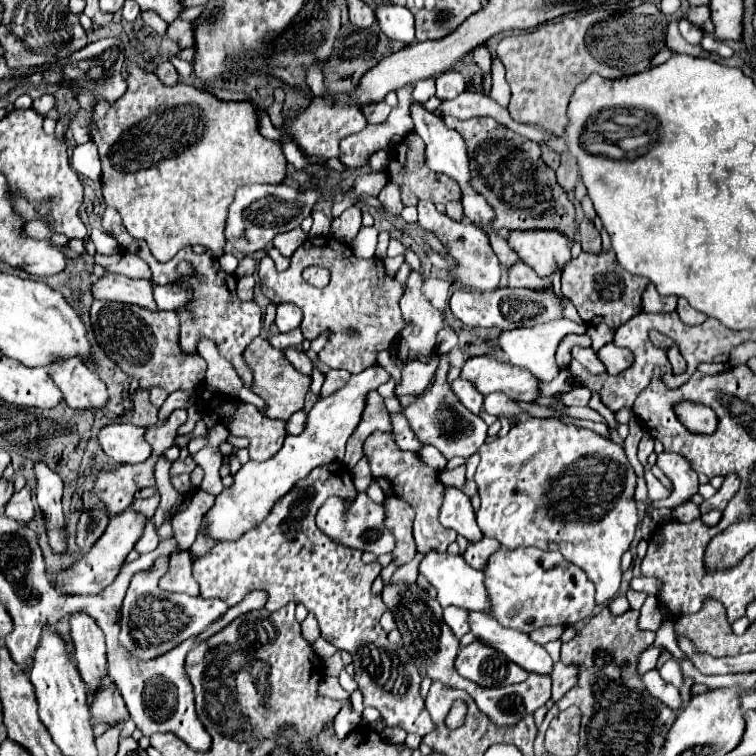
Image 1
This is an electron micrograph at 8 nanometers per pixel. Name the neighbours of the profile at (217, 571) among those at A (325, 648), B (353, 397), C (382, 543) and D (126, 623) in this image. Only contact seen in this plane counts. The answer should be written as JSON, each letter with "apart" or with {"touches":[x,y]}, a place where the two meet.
{"A":{"touches":[329,642]},"B":{"touches":[277,501]},"C":{"touches":[324,532]},"D":{"touches":[215,597]}}

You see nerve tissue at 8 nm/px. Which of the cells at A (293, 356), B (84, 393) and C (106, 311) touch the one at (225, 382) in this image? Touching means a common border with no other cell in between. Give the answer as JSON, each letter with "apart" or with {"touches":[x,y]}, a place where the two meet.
{"A":"apart","B":"apart","C":{"touches":[206,366]}}

